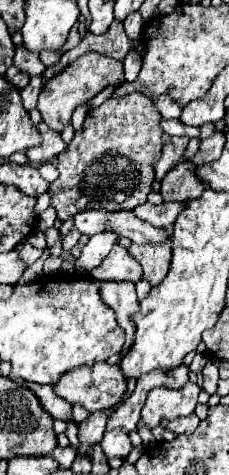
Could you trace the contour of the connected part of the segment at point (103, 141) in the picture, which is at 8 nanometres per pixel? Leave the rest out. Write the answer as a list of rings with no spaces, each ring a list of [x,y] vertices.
[[[142,92],[110,98],[90,110],[80,132],[74,134],[66,152],[56,156],[60,176],[48,194],[60,220],[68,220],[88,208],[136,208],[146,202],[154,182],[154,160],[162,152],[160,112]]]

